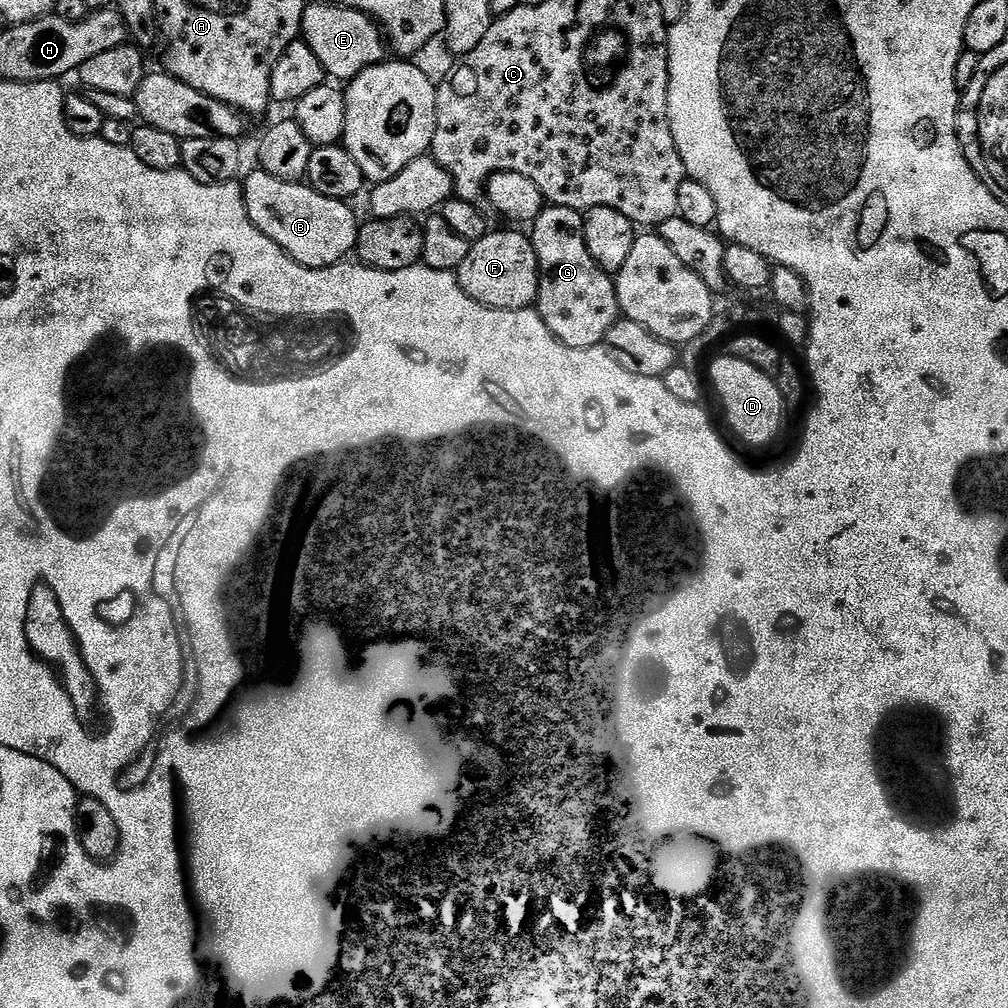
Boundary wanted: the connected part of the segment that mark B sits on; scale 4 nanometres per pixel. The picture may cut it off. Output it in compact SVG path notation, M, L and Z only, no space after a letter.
M263 170L255 171L242 180L244 201L250 222L270 242L278 242L294 262L307 268L332 268L353 255L358 219L352 213L351 203L326 198L307 183L279 180Z

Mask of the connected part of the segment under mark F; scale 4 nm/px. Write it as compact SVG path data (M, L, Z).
M496 230L489 231L487 236L483 236L478 242L471 244L472 249L470 254L466 254L466 258L462 261L462 266L456 269L456 281L462 286L462 290L470 298L474 298L474 302L485 304L487 308L497 308L498 310L522 310L523 308L531 308L535 305L538 298L538 282L540 281L540 271L538 270L538 258L534 254L534 246L532 245L531 235L522 233L520 230L512 230L516 232L496 232Z

